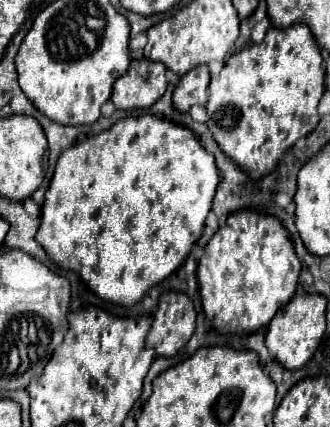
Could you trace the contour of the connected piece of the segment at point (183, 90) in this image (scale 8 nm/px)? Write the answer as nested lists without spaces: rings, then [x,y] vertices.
[[[196,66],[188,74],[184,74],[174,88],[172,102],[174,108],[180,112],[188,112],[194,104],[206,104],[206,94],[208,94],[208,84],[210,84],[210,72],[208,66]]]

